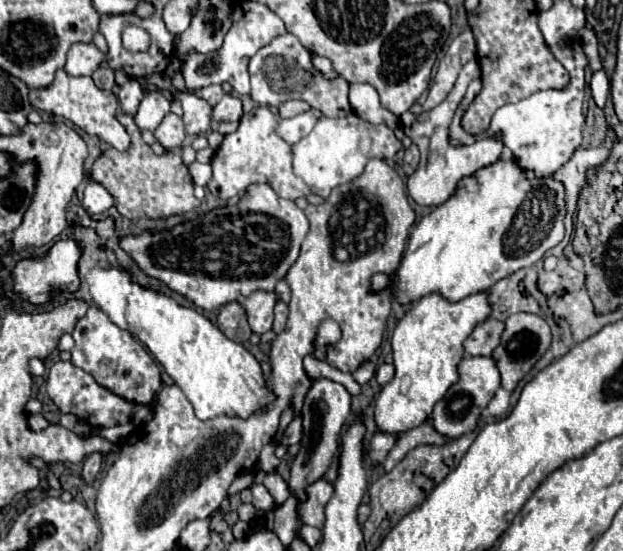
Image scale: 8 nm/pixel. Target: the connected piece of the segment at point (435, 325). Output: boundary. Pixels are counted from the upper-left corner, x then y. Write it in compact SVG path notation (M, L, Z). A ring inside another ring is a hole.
M475 293L463 301L449 303L441 295L427 295L411 305L393 331L395 377L383 385L375 401L377 429L389 435L405 433L431 415L433 405L457 381L457 363L463 357L461 341L473 331L473 325L485 321L491 313L487 293Z

